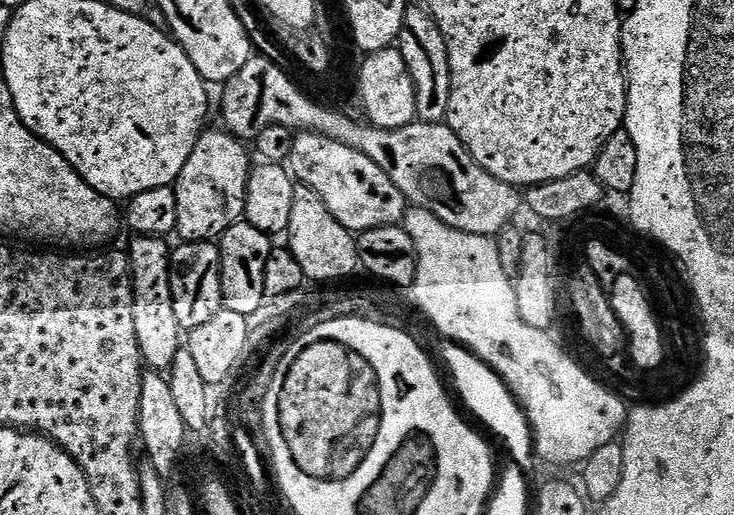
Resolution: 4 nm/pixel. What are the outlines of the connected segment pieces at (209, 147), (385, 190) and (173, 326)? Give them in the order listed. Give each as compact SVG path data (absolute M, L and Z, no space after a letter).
M205 130L194 146L182 174L176 179L177 224L175 235L184 242L212 242L219 238L230 225L243 217L248 193L248 152L243 143L231 132Z
M301 131L295 137L286 164L299 183L314 190L314 194L326 202L326 210L338 218L347 232L359 234L382 226L399 225L403 221L406 201L402 190L390 182L386 170L370 162L366 154L334 138L319 136L317 132Z
M137 235L136 241L126 248L132 263L132 289L134 290L134 334L138 334L140 359L152 370L171 368L178 350L182 347L182 329L174 315L174 298L170 294L170 244L159 236Z

